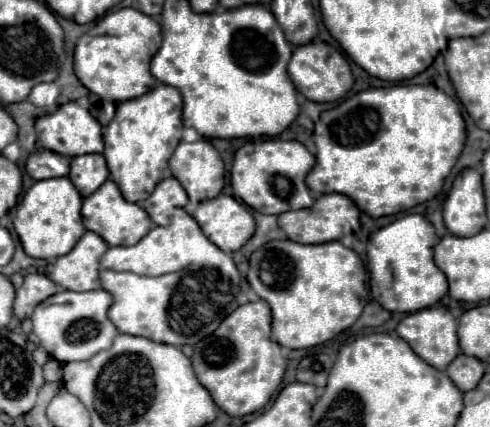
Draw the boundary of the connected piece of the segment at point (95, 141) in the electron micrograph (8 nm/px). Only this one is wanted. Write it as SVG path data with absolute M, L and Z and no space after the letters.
M66 102L62 104L56 112L44 114L42 118L36 120L36 134L38 140L44 148L52 152L60 152L62 156L82 156L82 154L92 154L92 152L102 152L104 140L102 140L102 128L96 118L76 102Z

